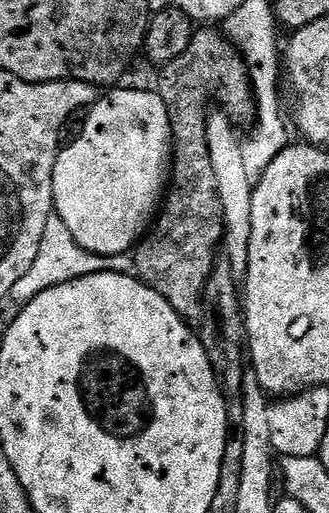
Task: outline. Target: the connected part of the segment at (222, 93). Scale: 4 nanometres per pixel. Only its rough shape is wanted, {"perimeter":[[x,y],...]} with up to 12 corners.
{"perimeter":[[214,26],[161,72],[172,175],[134,272],[187,324],[206,319],[224,244],[206,118],[256,103]]}

